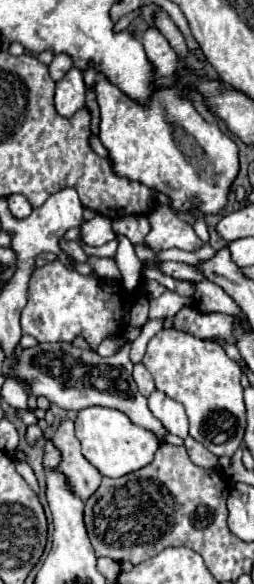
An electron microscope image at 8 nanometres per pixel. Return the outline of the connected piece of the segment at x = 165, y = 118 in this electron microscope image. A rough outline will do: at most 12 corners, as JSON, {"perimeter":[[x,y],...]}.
{"perimeter":[[168,40],[142,44],[148,106],[102,76],[98,136],[112,172],[218,214],[238,148],[178,88]]}

